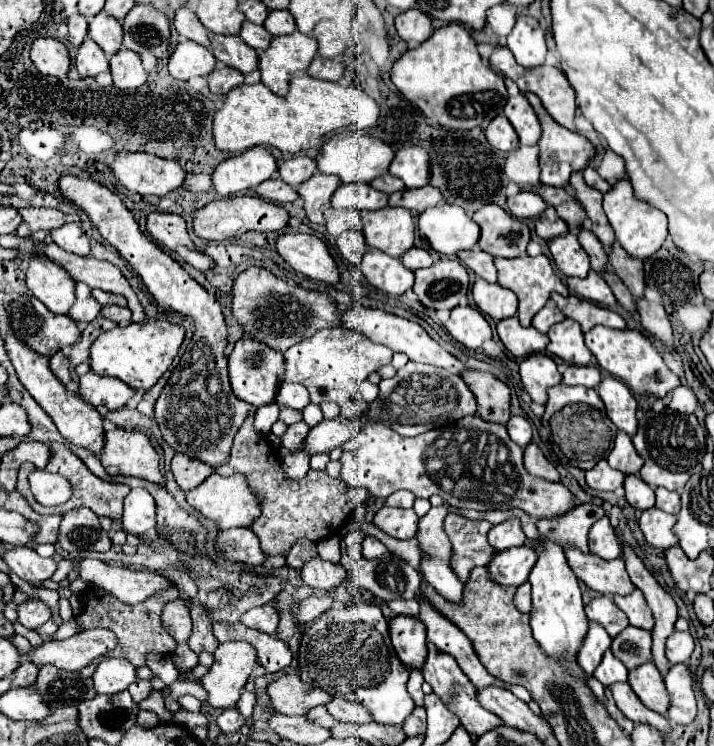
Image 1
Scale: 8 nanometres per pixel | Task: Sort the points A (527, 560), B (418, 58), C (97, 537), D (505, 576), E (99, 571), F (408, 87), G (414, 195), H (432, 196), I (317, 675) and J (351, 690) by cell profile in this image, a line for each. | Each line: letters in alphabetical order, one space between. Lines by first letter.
A D
B F
C
E
G H
I J

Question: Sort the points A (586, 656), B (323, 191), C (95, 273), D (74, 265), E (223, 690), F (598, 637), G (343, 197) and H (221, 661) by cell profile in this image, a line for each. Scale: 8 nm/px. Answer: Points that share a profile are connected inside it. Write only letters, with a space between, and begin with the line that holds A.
A F
B
C D
E H
G

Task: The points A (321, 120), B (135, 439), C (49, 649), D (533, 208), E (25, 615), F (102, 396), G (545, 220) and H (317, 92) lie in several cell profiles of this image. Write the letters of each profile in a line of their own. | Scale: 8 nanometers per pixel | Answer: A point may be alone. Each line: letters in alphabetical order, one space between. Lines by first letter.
A H
B
C
D
E
F
G

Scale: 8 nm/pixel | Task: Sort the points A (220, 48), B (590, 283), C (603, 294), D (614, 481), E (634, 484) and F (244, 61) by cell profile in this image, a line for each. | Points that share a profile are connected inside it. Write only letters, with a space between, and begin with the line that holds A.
A F
B C
D
E

